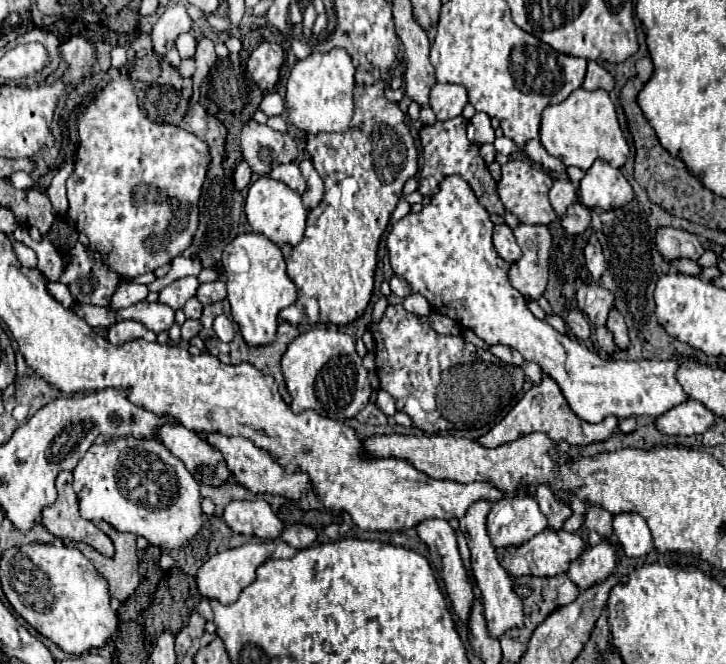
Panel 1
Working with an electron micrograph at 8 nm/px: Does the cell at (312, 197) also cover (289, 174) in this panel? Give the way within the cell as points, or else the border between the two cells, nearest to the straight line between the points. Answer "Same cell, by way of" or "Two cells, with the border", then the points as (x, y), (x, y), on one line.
Two cells, with the border (299, 161), (298, 164), (301, 173), (303, 174), (303, 177), (306, 181), (306, 191), (301, 196)

